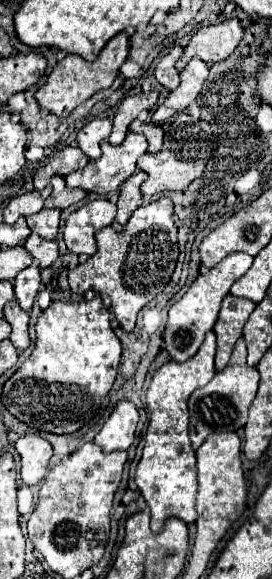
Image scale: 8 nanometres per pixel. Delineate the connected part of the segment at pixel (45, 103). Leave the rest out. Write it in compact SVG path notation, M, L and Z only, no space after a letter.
M119 33L115 35L99 53L99 57L89 63L85 59L81 59L79 55L67 55L63 61L59 61L55 65L55 69L51 71L51 75L47 77L45 85L41 85L35 93L35 99L39 101L41 107L45 107L49 113L55 113L59 117L67 117L77 105L81 105L83 101L87 101L91 95L95 95L101 89L111 87L111 83L115 81L115 77L119 75L119 67L123 65L123 61L127 59L129 53L129 37L127 33Z

